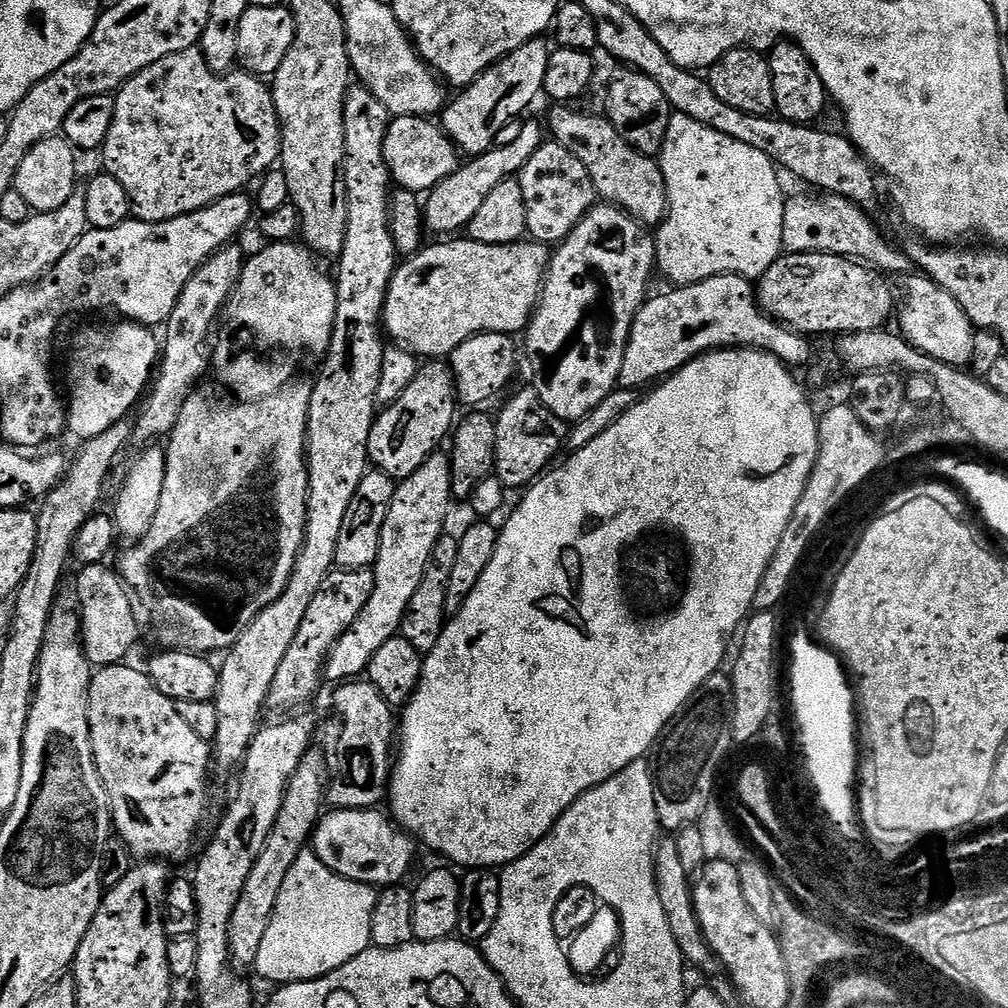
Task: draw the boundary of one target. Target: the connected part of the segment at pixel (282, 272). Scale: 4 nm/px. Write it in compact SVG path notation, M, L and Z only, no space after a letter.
M269 243L258 250L258 258L249 255L245 259L240 281L236 283L240 296L264 296L264 300L268 300L272 312L268 312L264 324L276 324L276 340L308 344L303 353L308 358L322 358L328 353L337 313L335 279L329 273L327 276L319 263L321 261L303 243Z

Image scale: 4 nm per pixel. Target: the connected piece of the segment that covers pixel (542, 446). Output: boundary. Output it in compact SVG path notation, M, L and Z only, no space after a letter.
M525 386L521 392L516 392L504 404L500 413L495 413L496 421L496 466L494 475L503 482L505 489L520 488L527 489L536 483L541 476L549 471L552 459L560 452L560 447L565 447L568 439L569 425L557 418L556 415L544 405L542 398L538 398L535 388Z

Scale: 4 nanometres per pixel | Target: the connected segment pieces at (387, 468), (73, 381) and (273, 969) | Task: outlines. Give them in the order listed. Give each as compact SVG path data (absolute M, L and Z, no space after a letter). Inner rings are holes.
M444 362L425 363L414 382L402 390L402 398L387 405L377 415L370 430L369 461L397 482L414 474L431 456L437 455L439 448L436 447L449 439L458 420L456 408L456 383L451 367Z
M131 322L119 323L112 324L109 328L92 328L89 332L80 332L72 344L72 357L68 360L68 392L66 388L66 428L69 433L73 432L74 435L80 436L81 441L102 434L102 430L110 430L110 426L125 419L129 415L128 411L132 407L133 411L141 403L162 352L161 341L157 333L156 336L152 333L155 331L151 327Z
M305 850L298 854L298 862L290 866L290 874L286 874L286 882L282 882L282 894L278 894L278 906L274 906L266 938L262 938L254 971L262 979L269 980L272 986L283 986L303 980L317 980L346 966L346 962L358 958L358 954L365 952L372 943L370 918L374 918L377 895L377 889L370 884L359 884L334 874L334 870L327 868L315 852Z

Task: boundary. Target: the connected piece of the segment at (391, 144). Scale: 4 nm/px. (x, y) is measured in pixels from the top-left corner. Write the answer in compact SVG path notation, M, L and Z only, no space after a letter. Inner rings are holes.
M398 116L387 128L383 153L388 171L397 187L417 194L426 194L443 178L457 171L460 165L460 152L443 129L431 119L420 116Z

